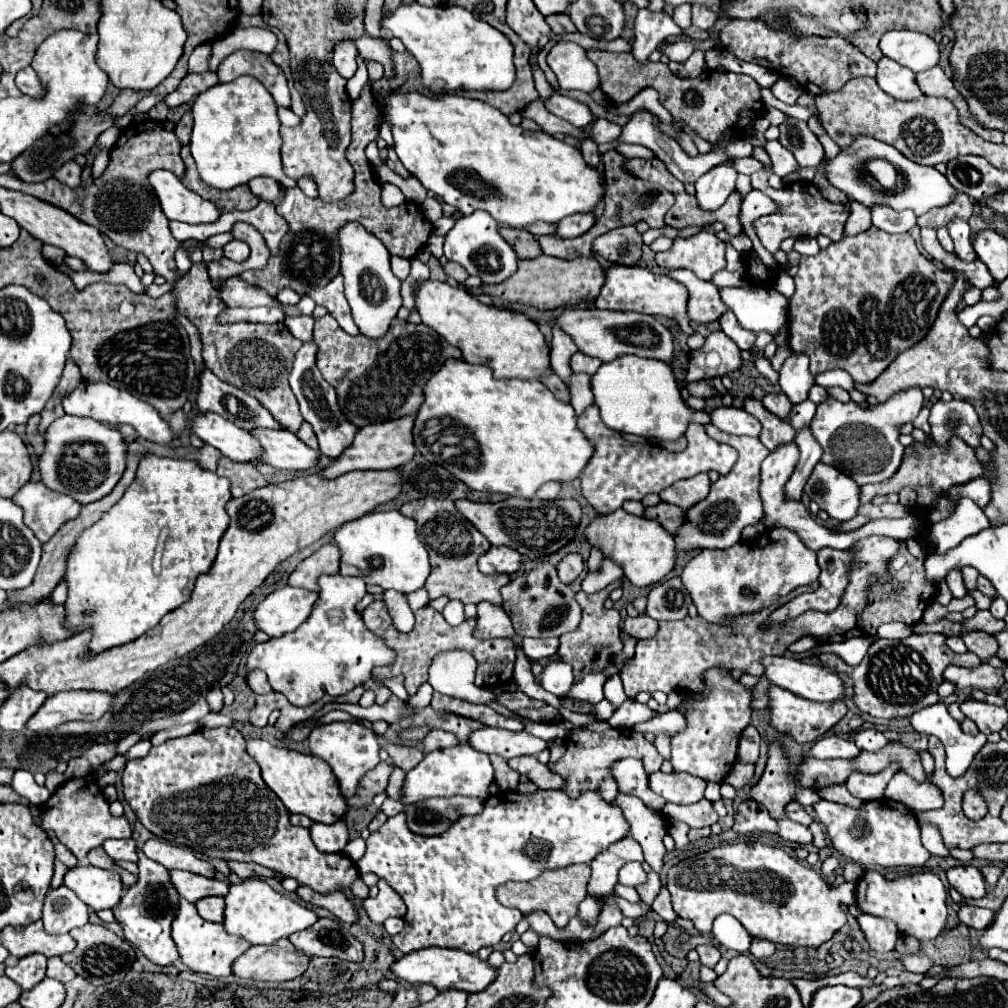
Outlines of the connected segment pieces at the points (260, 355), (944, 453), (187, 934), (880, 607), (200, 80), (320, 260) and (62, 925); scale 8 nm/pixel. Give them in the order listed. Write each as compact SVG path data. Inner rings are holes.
M203 264L191 266L189 274L177 280L173 288L177 296L177 310L179 314L187 316L201 334L203 342L203 360L205 366L223 382L229 382L247 394L255 396L287 430L299 430L303 416L299 412L299 404L291 386L287 382L287 374L291 370L291 362L295 352L301 348L301 342L289 332L285 324L253 324L253 322L233 322L221 324L219 314L227 308L225 302L219 298L217 290L213 288L207 268Z
M929 438L929 446L917 444L917 446L915 446L915 452L917 452L917 456L913 456L911 452L905 454L903 466L901 466L901 468L897 470L897 474L895 474L893 478L889 478L887 482L863 486L863 488L861 488L861 502L867 504L867 502L871 502L875 496L879 496L879 494L899 492L903 486L911 486L911 488L917 490L919 486L923 486L923 484L927 484L927 482L933 484L933 490L937 492L937 496L945 496L951 486L957 486L957 484L963 484L963 482L969 482L969 480L973 480L973 478L983 476L983 466L981 466L981 462L977 460L975 452L973 452L969 446L965 446L963 442L959 442L957 438L951 440L951 448L949 448L949 450L943 450L943 448L935 446L935 444L931 442L931 438Z
M181 900L181 904L179 904L179 914L177 914L175 924L173 924L173 940L179 948L179 954L181 954L181 960L185 966L189 966L193 972L205 972L211 976L233 974L233 970L231 970L233 962L243 952L247 952L251 948L251 944L247 940L227 934L221 924L213 924L213 922L203 920L197 914L195 904L191 904L187 900Z
M905 540L901 542L901 548L895 552L895 556L889 560L887 564L887 572L889 578L885 582L885 586L875 586L869 594L867 594L867 606L861 614L863 620L863 632L869 636L877 634L877 628L881 624L887 622L903 622L907 626L913 626L917 622L921 622L921 616L925 612L925 608L933 602L935 598L935 582L927 580L925 576L925 568L923 568L925 558L913 558L907 550ZM899 584L899 586L895 586Z
M203 72L203 74L187 74L179 88L171 94L165 96L165 104L169 108L175 108L175 106L181 106L181 104L187 104L191 102L195 96L199 96L201 92L217 86L219 80L217 80L217 74L215 72Z
M365 84L361 98L353 100L353 140L347 148L347 160L355 168L355 192L347 198L327 204L321 198L307 198L297 186L287 190L283 200L277 204L277 212L287 220L289 232L279 244L279 252L269 258L263 270L241 272L239 278L251 286L263 288L269 296L277 296L283 288L291 288L297 294L309 294L313 288L327 286L339 274L339 252L337 252L337 230L347 222L359 222L365 230L375 234L389 250L391 256L413 258L419 248L425 248L427 238L433 232L431 222L423 216L423 210L415 202L403 202L395 208L381 204L381 186L373 180L373 168L365 156L369 142L377 138L377 124L381 122L379 106L371 94L371 84Z
M67 886L51 890L43 906L43 924L49 934L67 934L87 924L89 908Z

